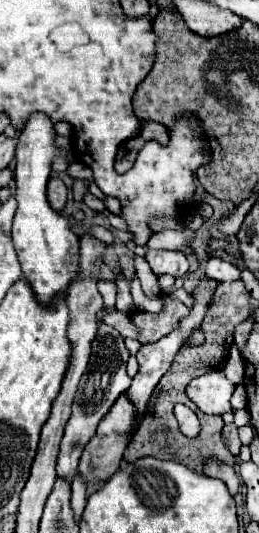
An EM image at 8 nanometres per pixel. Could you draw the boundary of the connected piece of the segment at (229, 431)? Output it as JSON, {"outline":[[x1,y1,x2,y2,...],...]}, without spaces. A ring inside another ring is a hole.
{"outline":[[225,424,225,428,223,428,223,442,225,442,225,446,229,448,229,452,231,452,233,456,239,456,241,442,239,442,237,426,235,426,235,424]]}

